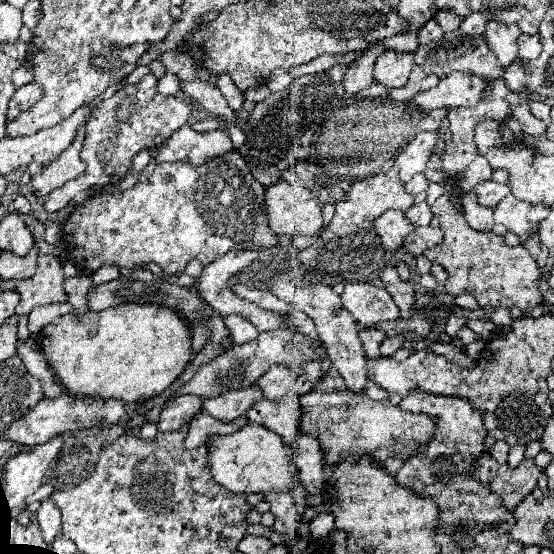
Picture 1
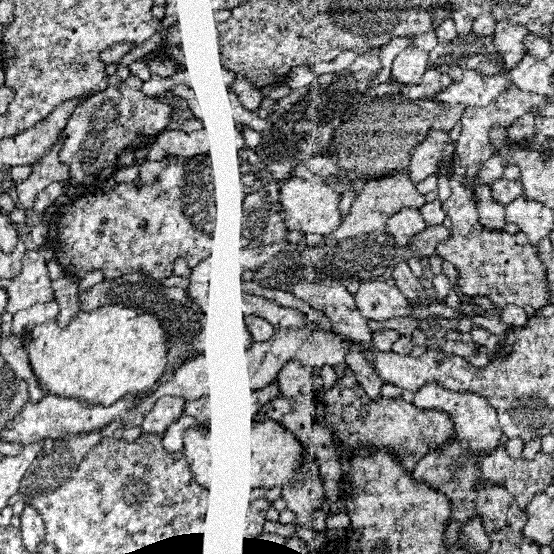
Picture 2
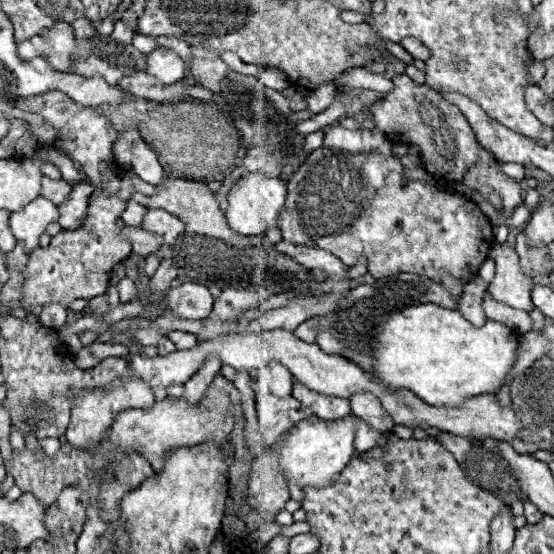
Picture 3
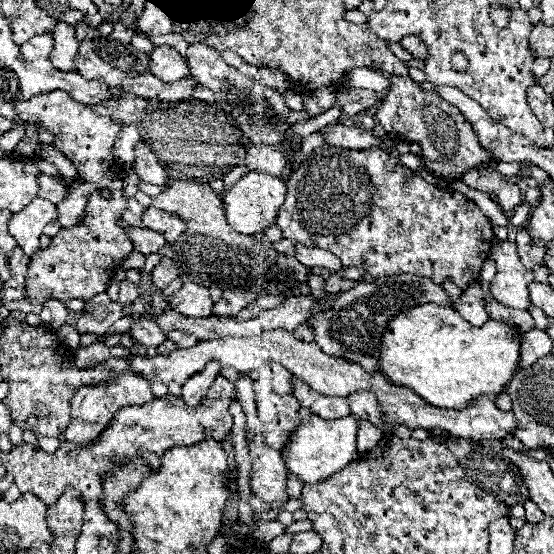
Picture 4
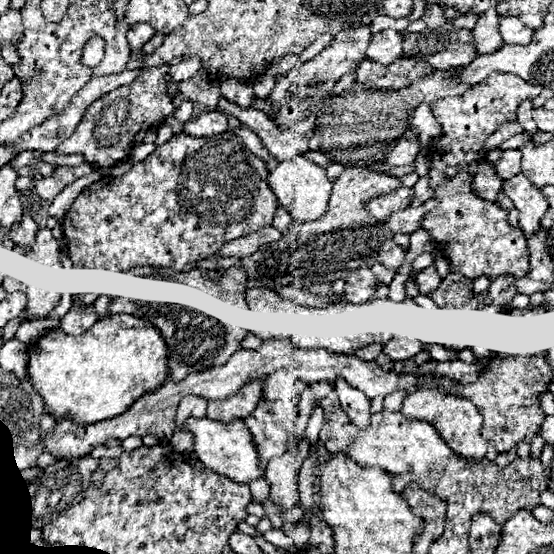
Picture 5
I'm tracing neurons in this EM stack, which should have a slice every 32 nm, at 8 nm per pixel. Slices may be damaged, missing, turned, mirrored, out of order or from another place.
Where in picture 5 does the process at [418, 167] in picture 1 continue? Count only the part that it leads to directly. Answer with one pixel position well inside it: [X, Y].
[404, 154]

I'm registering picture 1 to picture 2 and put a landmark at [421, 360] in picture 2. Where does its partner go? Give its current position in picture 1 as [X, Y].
[407, 361]

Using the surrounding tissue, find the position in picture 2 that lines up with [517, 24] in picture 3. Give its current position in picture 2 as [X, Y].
[11, 26]

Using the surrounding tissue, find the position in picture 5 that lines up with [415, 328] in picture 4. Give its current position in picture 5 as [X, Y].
[137, 337]

